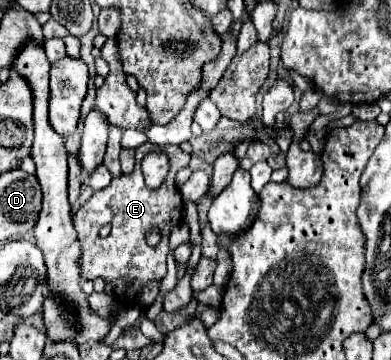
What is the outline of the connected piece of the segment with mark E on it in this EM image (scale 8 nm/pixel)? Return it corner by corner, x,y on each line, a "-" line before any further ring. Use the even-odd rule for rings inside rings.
151,142
139,146
137,152
137,164
131,174
123,174
121,178
113,178
113,182
95,192
75,214
73,224
81,242
81,274
87,280
103,278
113,284
113,292
121,304
133,304
139,290
149,280
161,280
167,274
167,254
169,254
169,234
171,230
181,222
183,218
183,198
175,186
175,174
189,164
189,154
183,152
179,146
163,146
159,148
165,152
171,160
171,172
169,178
163,182
159,190
149,190
143,186
143,174
141,174
141,160
143,154
149,150
155,150
-
151,226
161,228
161,244
151,250
145,244
145,232
-
103,228
109,230
109,234
103,238

